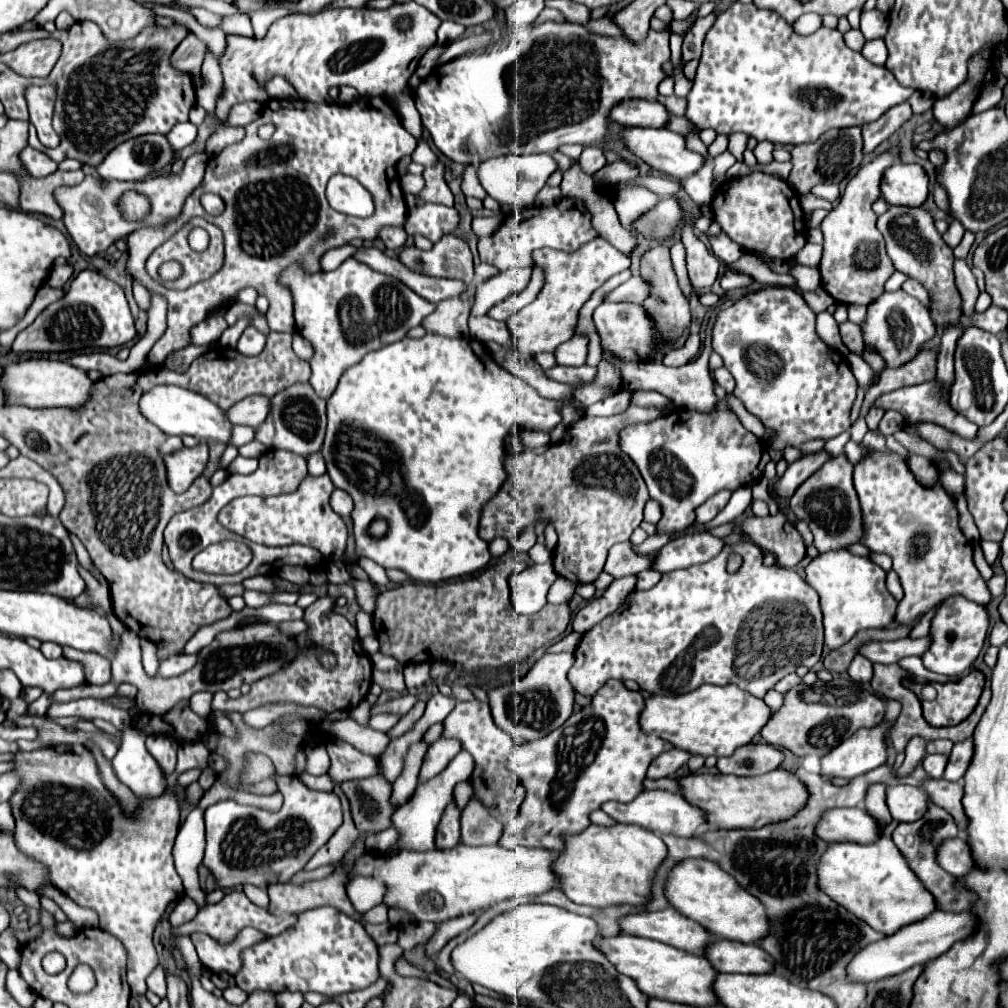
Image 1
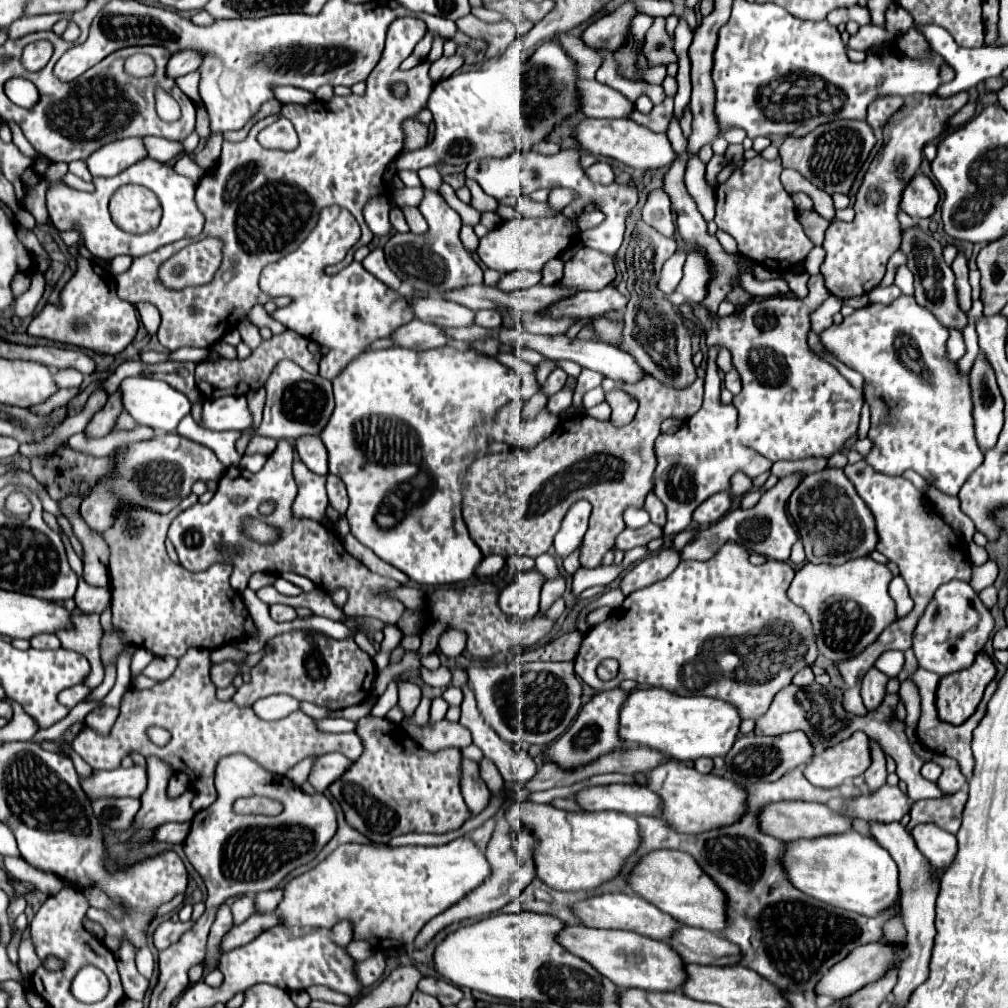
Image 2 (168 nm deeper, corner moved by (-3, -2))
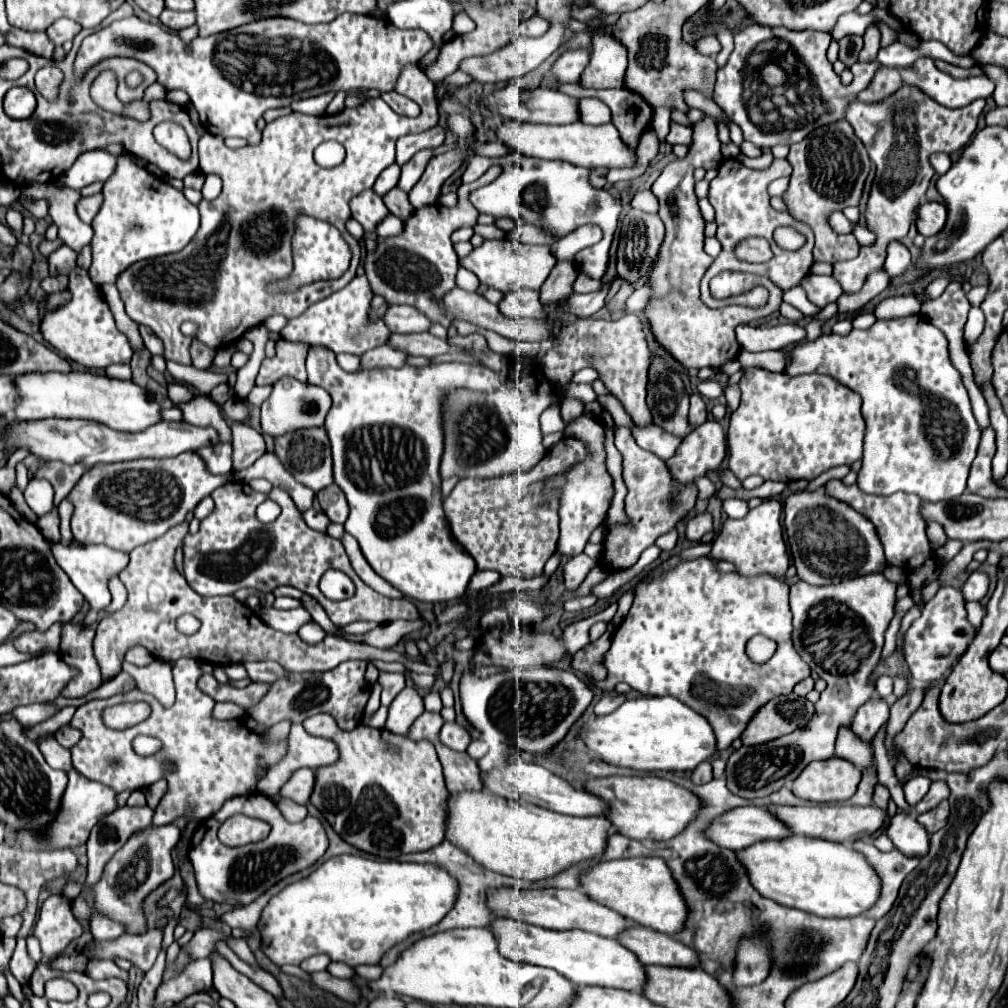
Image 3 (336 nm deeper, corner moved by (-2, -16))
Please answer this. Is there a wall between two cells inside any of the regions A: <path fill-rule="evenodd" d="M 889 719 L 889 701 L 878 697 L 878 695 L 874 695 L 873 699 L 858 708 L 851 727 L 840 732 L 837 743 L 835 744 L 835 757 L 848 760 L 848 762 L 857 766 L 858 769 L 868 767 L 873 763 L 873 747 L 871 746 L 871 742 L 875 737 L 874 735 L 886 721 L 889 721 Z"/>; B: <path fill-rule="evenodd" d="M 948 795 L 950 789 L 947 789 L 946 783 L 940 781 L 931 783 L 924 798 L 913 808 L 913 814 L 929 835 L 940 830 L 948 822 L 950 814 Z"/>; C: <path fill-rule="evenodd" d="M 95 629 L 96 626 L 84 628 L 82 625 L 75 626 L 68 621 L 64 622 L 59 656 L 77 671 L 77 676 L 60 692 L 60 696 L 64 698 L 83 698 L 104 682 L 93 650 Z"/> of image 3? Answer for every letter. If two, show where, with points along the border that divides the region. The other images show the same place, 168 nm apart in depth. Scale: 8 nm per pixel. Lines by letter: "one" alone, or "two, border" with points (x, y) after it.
A: two, border (851, 728), (863, 742), (870, 743)
B: two, border (947, 799), (942, 799), (928, 811), (916, 816)
C: one

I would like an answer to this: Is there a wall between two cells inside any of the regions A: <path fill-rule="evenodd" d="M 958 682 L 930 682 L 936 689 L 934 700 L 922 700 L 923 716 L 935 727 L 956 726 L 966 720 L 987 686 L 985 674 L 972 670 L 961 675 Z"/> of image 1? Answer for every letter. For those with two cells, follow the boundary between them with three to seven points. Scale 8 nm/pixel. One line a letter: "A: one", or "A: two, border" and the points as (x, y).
A: one

